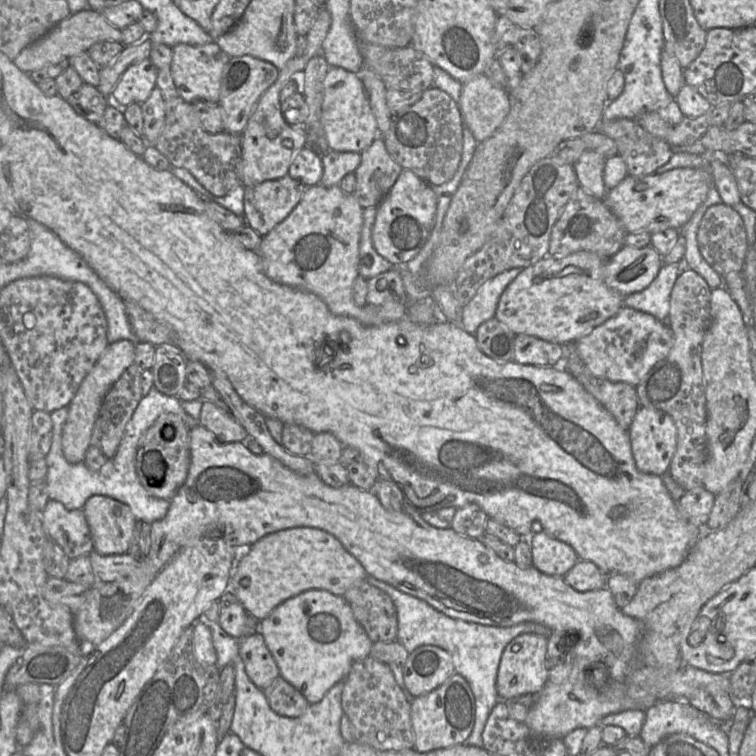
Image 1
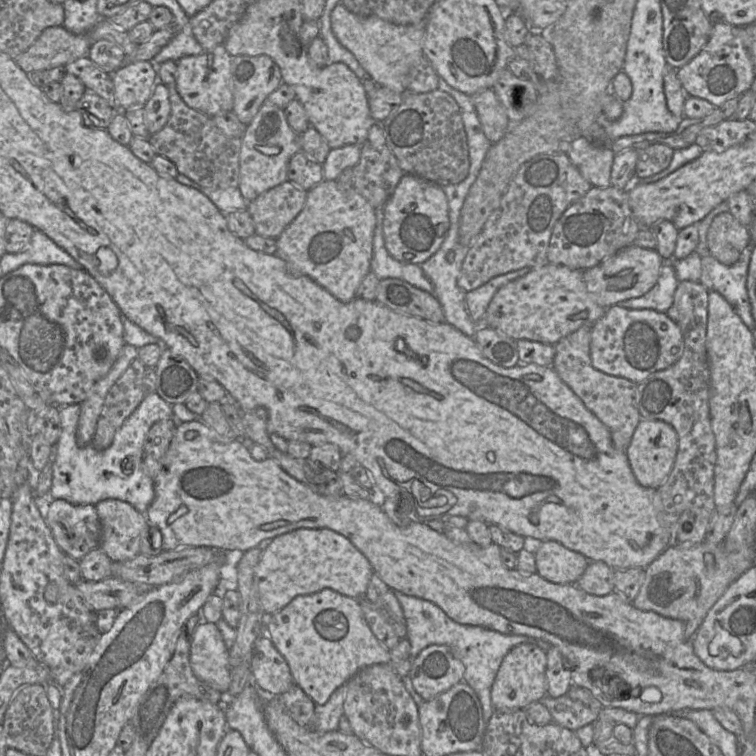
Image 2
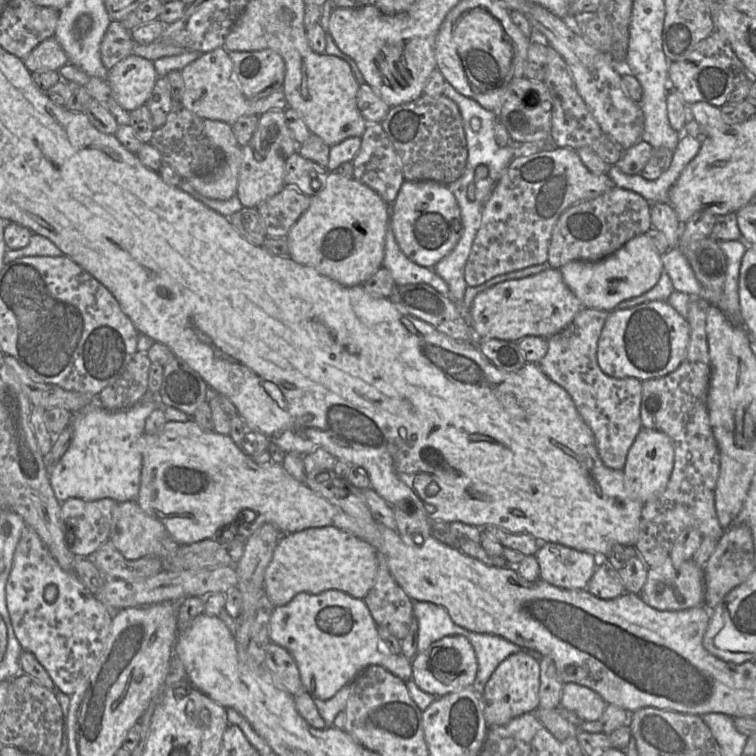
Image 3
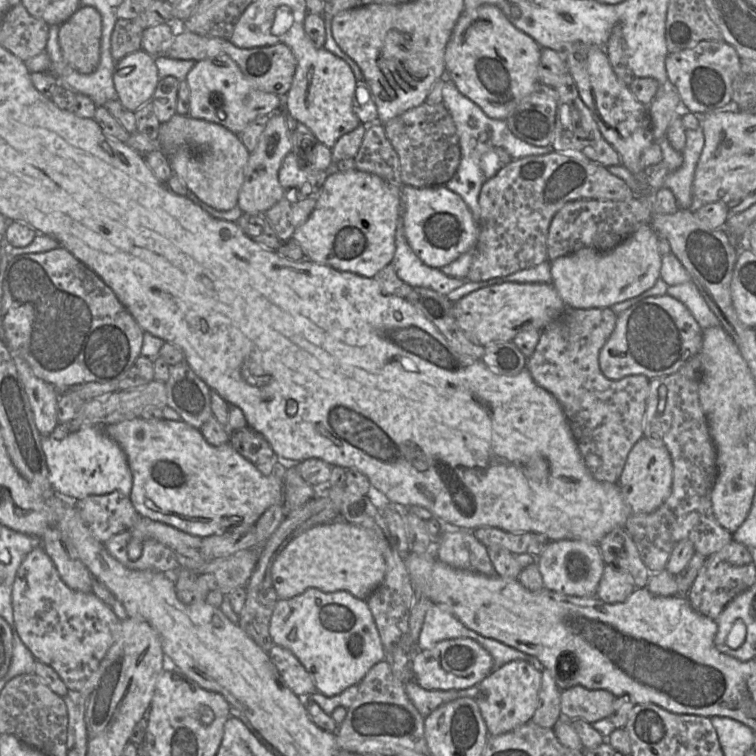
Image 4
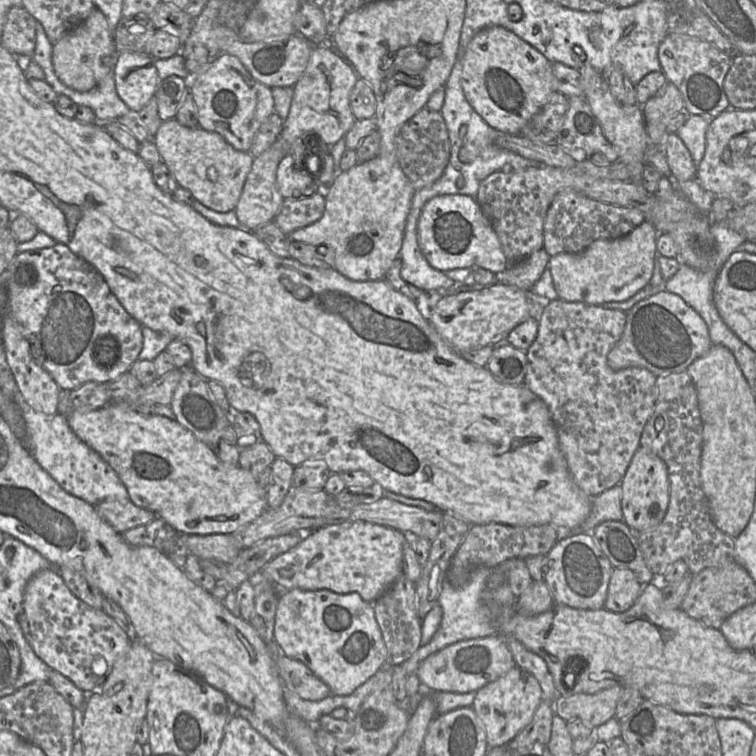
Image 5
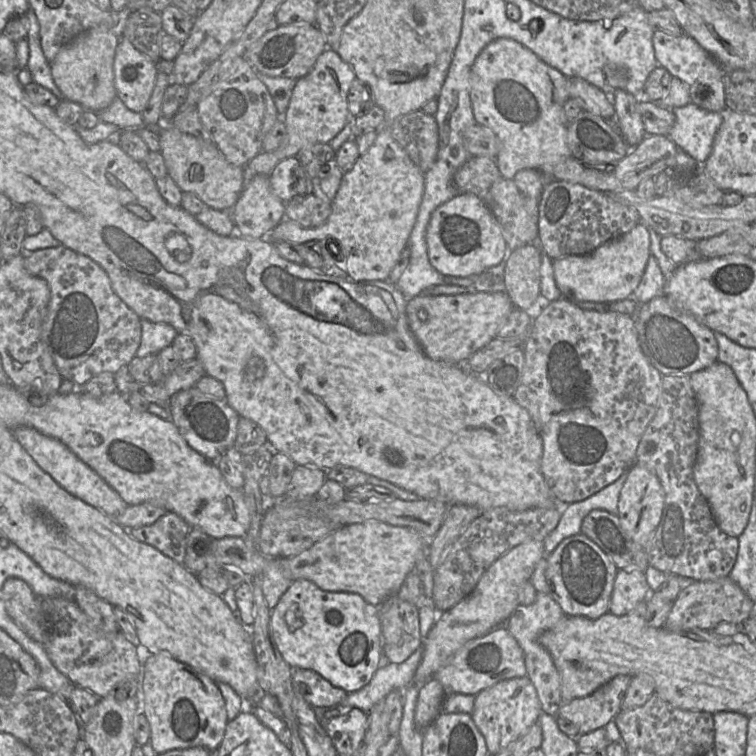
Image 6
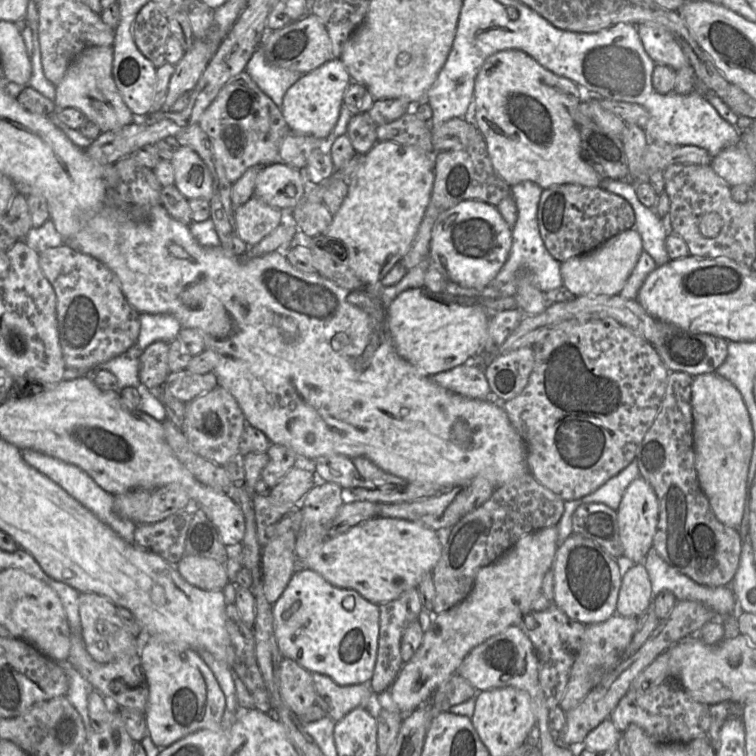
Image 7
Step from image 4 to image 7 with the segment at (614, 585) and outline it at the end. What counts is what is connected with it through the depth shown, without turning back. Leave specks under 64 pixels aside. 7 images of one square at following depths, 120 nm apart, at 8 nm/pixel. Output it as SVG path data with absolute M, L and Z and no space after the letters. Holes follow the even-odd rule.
M629 564L622 573L616 604L616 614L622 617L640 616L653 602L651 582L641 564Z

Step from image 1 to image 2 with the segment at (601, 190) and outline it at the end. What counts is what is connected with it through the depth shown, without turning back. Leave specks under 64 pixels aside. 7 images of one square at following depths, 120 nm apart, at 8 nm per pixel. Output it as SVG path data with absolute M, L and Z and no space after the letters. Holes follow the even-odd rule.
M580 137L571 142L568 157L583 178L594 187L611 186L611 169L614 153L610 147L595 145Z

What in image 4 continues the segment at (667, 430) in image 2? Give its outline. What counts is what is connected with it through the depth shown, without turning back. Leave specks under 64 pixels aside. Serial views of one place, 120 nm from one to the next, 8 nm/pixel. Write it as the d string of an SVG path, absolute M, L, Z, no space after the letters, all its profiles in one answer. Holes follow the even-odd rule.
M642 437L628 454L618 484L631 514L648 514L657 510L669 497L672 488L673 466L668 450L655 446Z

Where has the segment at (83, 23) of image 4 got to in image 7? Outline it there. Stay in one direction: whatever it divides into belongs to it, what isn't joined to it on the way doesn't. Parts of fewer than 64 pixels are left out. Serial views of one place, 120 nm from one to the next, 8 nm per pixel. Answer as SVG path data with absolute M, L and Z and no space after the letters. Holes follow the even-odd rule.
M90 46L78 54L56 86L57 109L76 108L88 120L99 126L101 132L119 129L136 120L125 104L113 79L113 46Z

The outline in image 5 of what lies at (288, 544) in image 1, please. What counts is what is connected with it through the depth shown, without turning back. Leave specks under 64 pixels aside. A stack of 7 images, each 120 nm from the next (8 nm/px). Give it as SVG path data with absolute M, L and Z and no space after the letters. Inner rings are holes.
M365 521L343 522L327 525L305 532L304 538L289 551L266 563L260 573L279 589L279 597L284 591L327 589L339 594L356 592L369 603L373 603L402 574L402 548L405 540L403 532L379 524Z

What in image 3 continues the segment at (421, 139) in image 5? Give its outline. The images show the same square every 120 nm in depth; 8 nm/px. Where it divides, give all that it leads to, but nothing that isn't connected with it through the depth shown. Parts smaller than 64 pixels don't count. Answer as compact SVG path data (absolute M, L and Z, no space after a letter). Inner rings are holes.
M423 94L414 101L390 108L381 126L400 159L404 180L449 185L463 174L468 156L463 121L456 103L443 94L435 97Z

